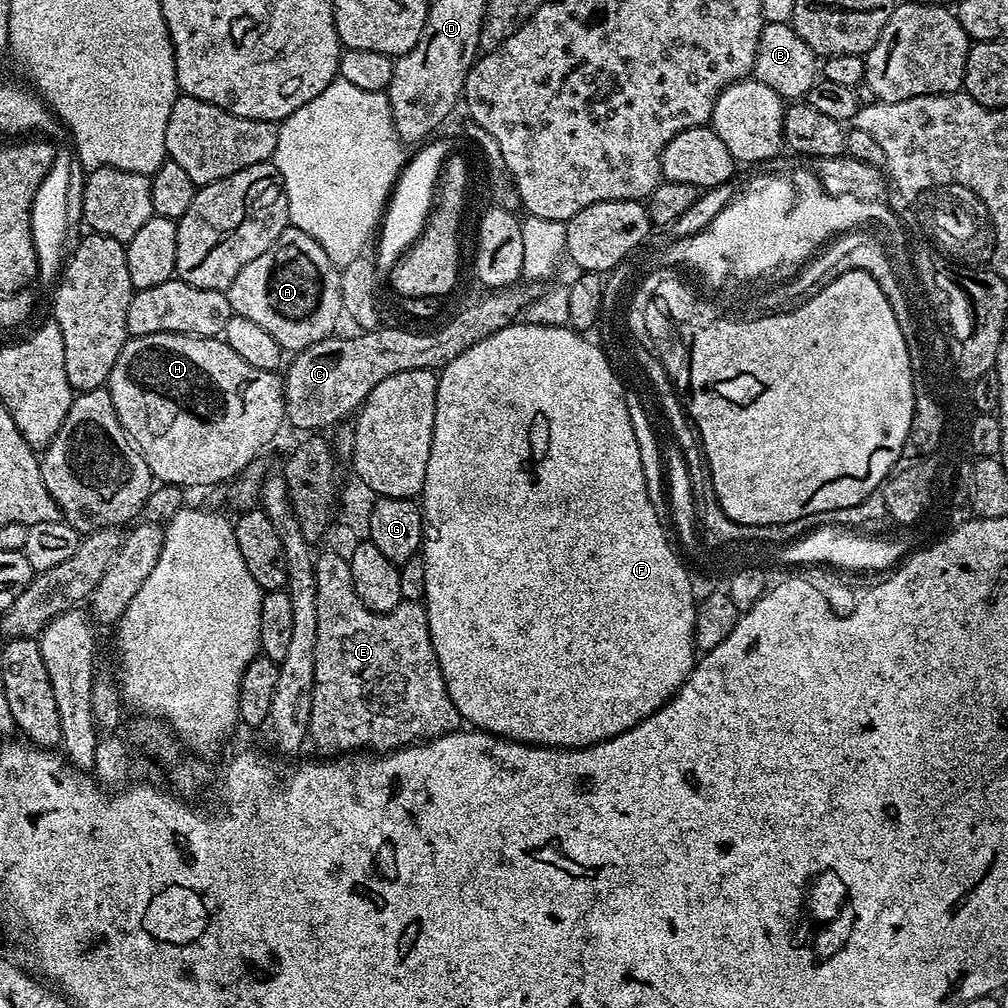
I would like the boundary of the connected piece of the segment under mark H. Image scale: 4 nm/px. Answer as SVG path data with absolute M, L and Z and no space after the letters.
M159 332L158 334L146 334L145 336L134 336L125 342L114 366L108 375L106 385L110 398L114 402L114 410L122 422L128 439L139 448L150 466L153 477L160 484L177 484L180 488L191 490L191 488L204 488L207 484L220 484L223 480L239 477L249 464L257 463L260 451L275 438L280 432L280 427L285 427L286 417L284 415L284 381L276 372L258 370L250 366L250 362L238 358L234 350L225 344L223 339L209 338L183 332Z

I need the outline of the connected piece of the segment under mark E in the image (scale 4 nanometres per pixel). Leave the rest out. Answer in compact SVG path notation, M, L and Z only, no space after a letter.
M324 552L315 557L317 578L317 612L318 634L317 646L314 647L314 682L312 709L308 724L308 733L311 743L314 742L321 748L324 754L356 754L361 750L367 750L372 754L387 754L395 752L397 748L407 748L417 742L436 740L439 736L445 736L451 732L461 731L462 721L458 706L450 698L446 690L446 682L442 678L442 670L438 658L434 654L434 646L430 638L430 626L428 625L428 609L420 602L402 602L393 612L374 612L362 606L358 594L354 590L354 578L350 578L350 566L347 559L336 552Z

